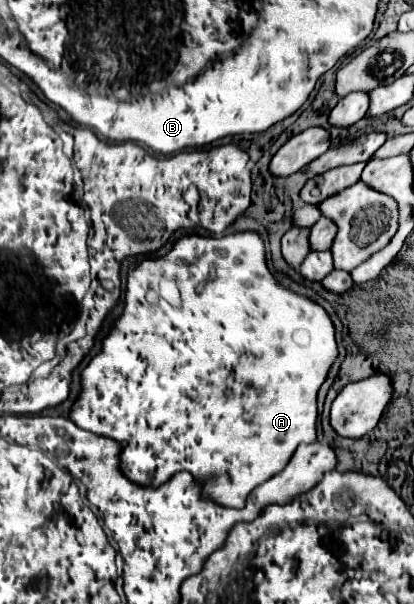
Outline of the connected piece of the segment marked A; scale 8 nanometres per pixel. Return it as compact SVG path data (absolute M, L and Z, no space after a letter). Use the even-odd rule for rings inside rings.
M235 231L235 233L225 235L225 237L223 237L223 235L221 235L221 237L217 237L217 235L197 235L197 233L179 237L179 239L173 243L173 247L171 247L171 251L169 251L167 255L157 259L145 258L139 264L137 263L135 268L129 271L124 302L124 311L121 313L121 317L113 321L113 327L111 327L109 335L105 335L103 341L101 341L101 351L99 351L99 353L89 361L89 365L81 371L81 391L79 391L79 397L75 399L75 403L73 403L71 411L69 411L69 419L71 419L75 425L79 425L81 429L87 429L87 431L91 431L91 433L95 433L95 435L103 435L103 437L115 439L117 443L123 443L121 453L119 453L119 461L123 461L123 463L119 463L119 467L121 467L123 475L125 475L127 479L131 479L133 483L137 483L137 485L141 485L141 487L161 487L161 485L163 485L165 481L169 481L177 471L189 471L189 473L193 475L193 479L203 485L203 489L201 489L201 497L203 497L203 499L211 499L211 501L215 501L217 505L223 505L223 507L243 509L247 495L249 495L255 487L259 487L261 483L269 481L271 475L277 475L279 471L283 471L283 467L289 463L289 459L291 459L291 455L293 455L293 451L297 449L299 443L311 443L311 441L317 439L317 405L315 405L315 403L317 403L317 391L319 391L319 387L323 385L323 381L327 379L327 373L329 373L329 369L333 367L333 363L335 363L335 359L337 359L337 355L339 355L339 349L337 349L337 345L335 345L335 341L333 341L333 339L335 339L335 325L333 325L331 317L327 315L327 311L325 311L321 305L317 305L317 303L311 301L309 297L297 295L297 291L291 291L289 287L285 287L285 285L277 279L277 275L269 271L269 267L267 267L267 255L265 255L265 243L263 243L263 239L261 239L261 235L259 235L257 231ZM163 279L165 279L165 281L171 281L171 283L173 283L173 279L175 279L175 285L177 285L177 289L179 289L179 293L181 293L181 305L179 305L179 307L173 307L169 301L165 301L165 299L161 299L161 297L159 297L157 303L151 301L151 299L153 299L151 295L155 295L155 293L149 293L149 289L159 289L159 285L163 285L163 283L161 283Z

